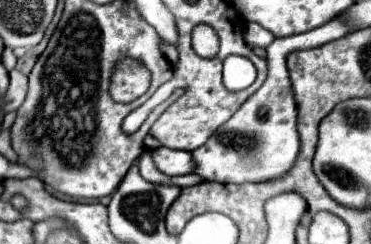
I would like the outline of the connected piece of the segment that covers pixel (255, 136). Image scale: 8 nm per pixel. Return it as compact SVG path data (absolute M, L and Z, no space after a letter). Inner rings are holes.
M338 19L328 21L314 31L276 39L266 47L268 53L268 79L224 125L220 125L212 137L198 149L192 151L196 161L196 173L218 183L248 183L266 181L280 177L290 169L298 155L297 108L294 100L290 75L286 69L286 57L296 49L312 49L334 39L340 39L354 29L346 29ZM264 106L264 113L262 107Z

